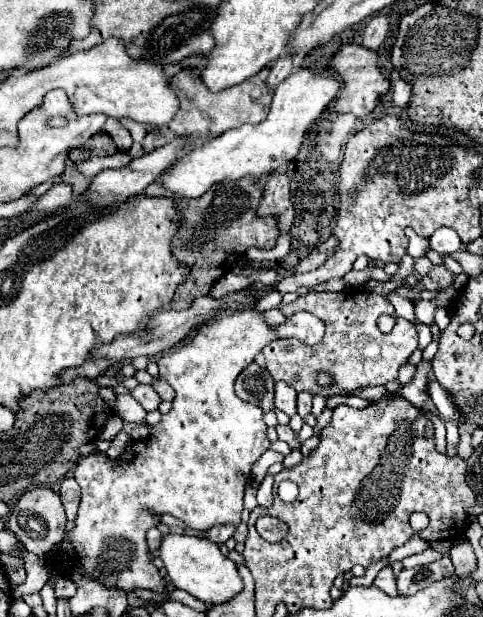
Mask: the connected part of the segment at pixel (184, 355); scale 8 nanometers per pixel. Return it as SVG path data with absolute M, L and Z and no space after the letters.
M245 308L241 312L223 312L217 320L201 326L195 336L179 344L175 350L169 350L157 358L159 376L175 390L173 408L161 416L149 438L131 442L115 460L103 452L93 452L83 456L75 466L73 478L81 486L81 504L75 528L67 534L67 540L71 542L72 559L69 555L59 556L63 570L67 568L67 562L72 560L75 562L75 570L81 570L83 576L93 578L107 588L119 588L125 594L131 594L139 588L165 592L165 582L159 570L151 564L145 538L147 530L159 524L161 514L181 518L189 528L195 530L209 530L219 524L241 522L243 494L251 478L251 468L259 456L269 450L271 442L267 438L263 410L239 400L233 392L233 384L239 372L249 366L255 356L275 338L297 338L305 344L317 344L323 334L319 334L319 320L313 314L295 314L279 328L269 328L263 320L263 314L257 314L253 308Z

